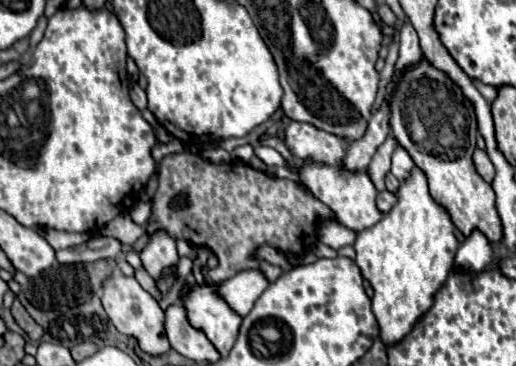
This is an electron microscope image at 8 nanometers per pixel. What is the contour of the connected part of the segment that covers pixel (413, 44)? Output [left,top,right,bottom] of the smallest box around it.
[395,20,421,76]

